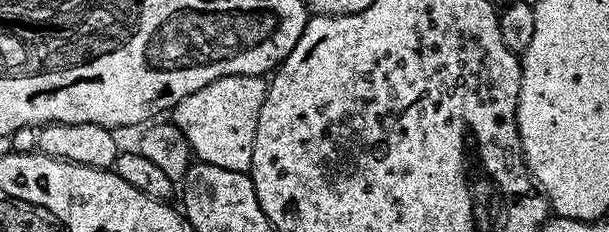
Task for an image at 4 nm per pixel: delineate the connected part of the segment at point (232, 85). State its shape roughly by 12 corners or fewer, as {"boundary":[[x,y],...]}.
{"boundary":[[220,77],[171,110],[199,160],[248,173],[259,77]]}

